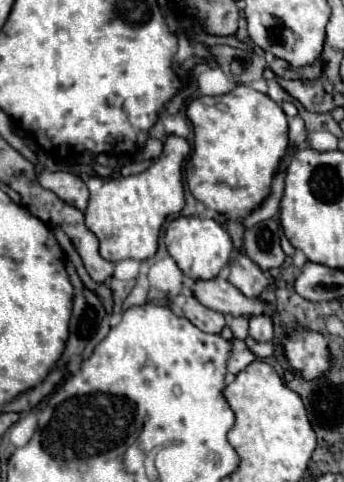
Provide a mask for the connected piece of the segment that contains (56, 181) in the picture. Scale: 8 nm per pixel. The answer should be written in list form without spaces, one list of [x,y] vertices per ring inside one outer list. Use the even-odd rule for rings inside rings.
[[[43,170],[39,174],[39,184],[53,194],[57,194],[61,200],[69,202],[71,206],[77,206],[79,210],[85,210],[89,200],[89,190],[85,182],[69,172],[47,172]]]

